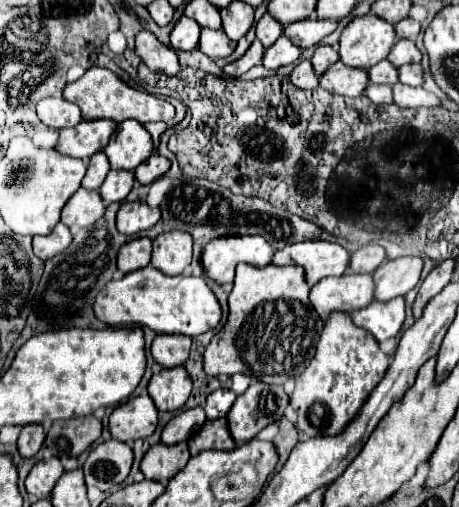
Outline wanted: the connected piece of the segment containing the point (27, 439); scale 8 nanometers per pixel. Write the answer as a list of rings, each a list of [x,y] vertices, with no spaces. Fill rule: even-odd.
[[[28,424],[28,426],[24,426],[22,434],[18,438],[18,450],[20,450],[20,454],[24,458],[32,458],[40,450],[44,438],[46,438],[46,434],[44,434],[40,424]]]

